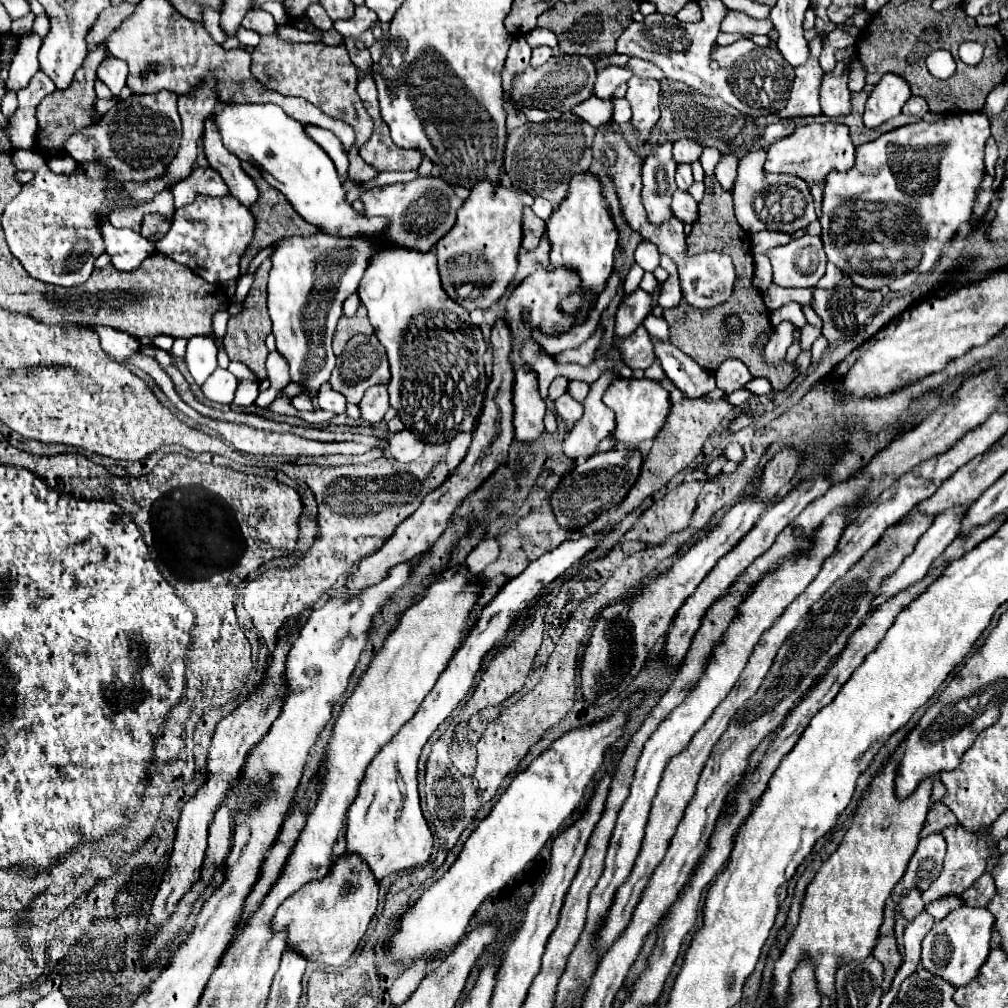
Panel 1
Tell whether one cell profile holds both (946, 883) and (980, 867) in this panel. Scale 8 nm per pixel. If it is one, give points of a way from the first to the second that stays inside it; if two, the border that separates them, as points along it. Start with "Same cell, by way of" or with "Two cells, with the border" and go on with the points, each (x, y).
Same cell, by way of (946, 879), (958, 863)

